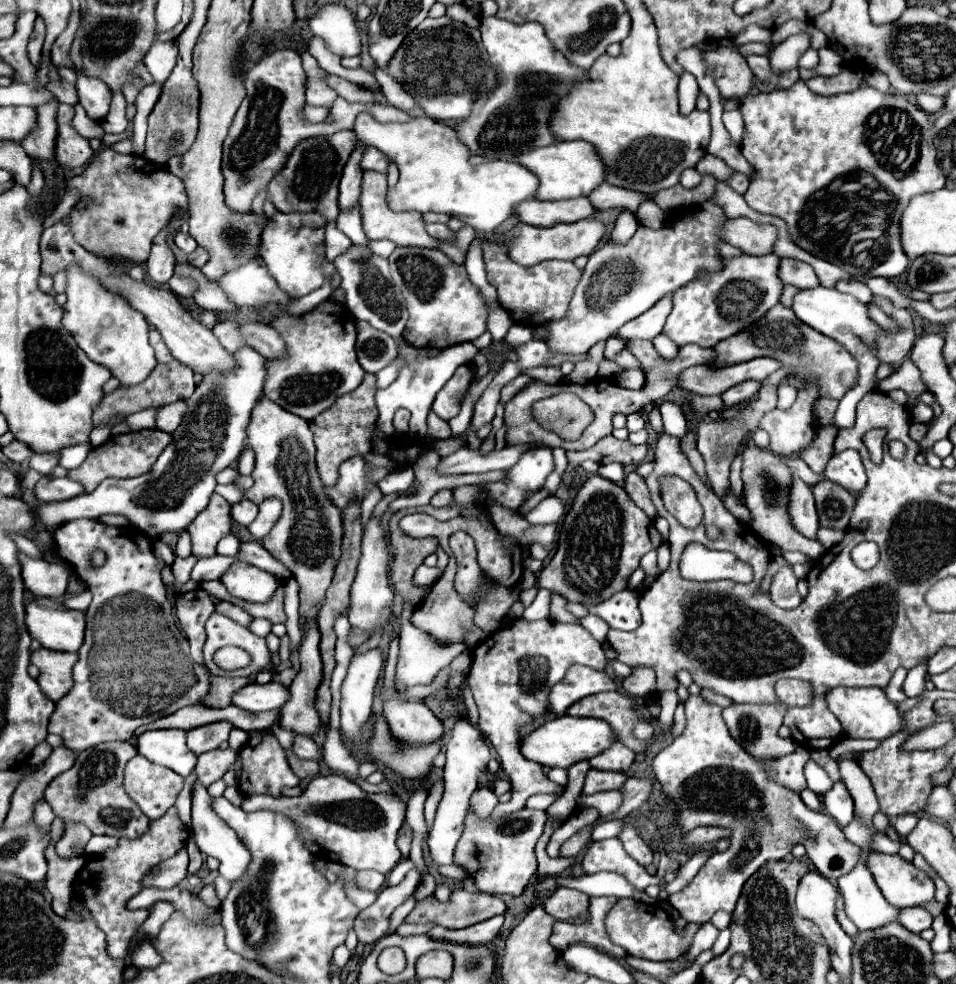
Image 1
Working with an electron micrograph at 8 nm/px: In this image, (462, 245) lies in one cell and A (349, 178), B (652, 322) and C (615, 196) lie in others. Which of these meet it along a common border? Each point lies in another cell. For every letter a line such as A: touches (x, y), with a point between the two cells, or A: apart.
A: apart
B: apart
C: apart

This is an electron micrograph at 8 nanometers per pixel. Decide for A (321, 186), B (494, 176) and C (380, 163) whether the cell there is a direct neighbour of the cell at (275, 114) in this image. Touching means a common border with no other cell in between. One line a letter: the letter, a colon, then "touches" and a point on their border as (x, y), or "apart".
A: touches (299, 143)
B: touches (379, 120)
C: apart

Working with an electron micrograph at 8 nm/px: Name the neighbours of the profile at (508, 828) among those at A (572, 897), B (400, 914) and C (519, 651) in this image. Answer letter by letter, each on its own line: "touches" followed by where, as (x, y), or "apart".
A: apart
B: apart
C: touches (506, 815)

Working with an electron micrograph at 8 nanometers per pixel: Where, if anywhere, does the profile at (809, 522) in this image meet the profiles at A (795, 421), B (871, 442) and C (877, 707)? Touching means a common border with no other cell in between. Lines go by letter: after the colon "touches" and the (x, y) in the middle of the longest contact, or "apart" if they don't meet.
A: apart
B: apart
C: apart

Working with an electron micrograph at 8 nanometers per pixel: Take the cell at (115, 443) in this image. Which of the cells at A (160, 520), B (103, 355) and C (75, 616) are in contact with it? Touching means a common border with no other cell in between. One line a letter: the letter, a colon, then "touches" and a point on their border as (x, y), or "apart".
A: touches (135, 476)
B: apart
C: apart

